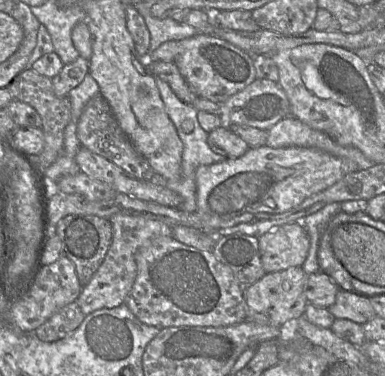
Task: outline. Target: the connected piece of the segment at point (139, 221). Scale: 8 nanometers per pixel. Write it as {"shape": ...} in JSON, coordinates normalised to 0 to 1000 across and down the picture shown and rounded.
{"shape":[[[301,566],[281,582],[294,609],[294,636],[281,670],[236,745],[213,763],[200,806],[218,838],[260,822],[296,819],[325,809],[356,734],[351,676],[382,644],[416,628],[444,628],[447,604],[405,588],[319,566]]]}

